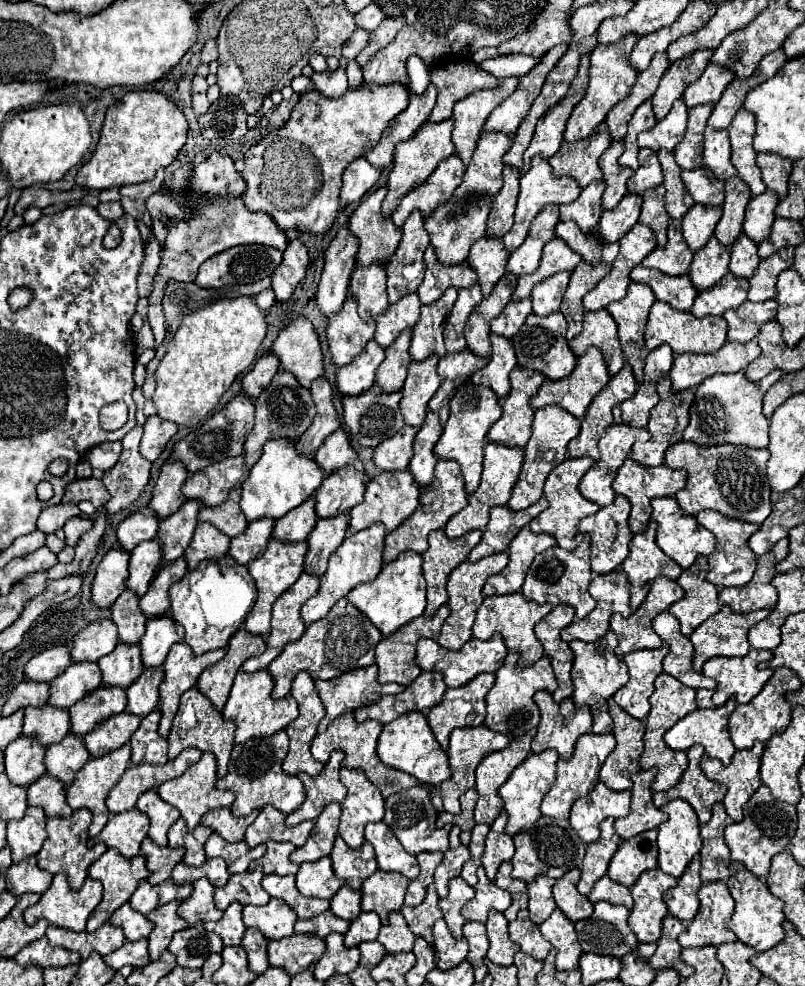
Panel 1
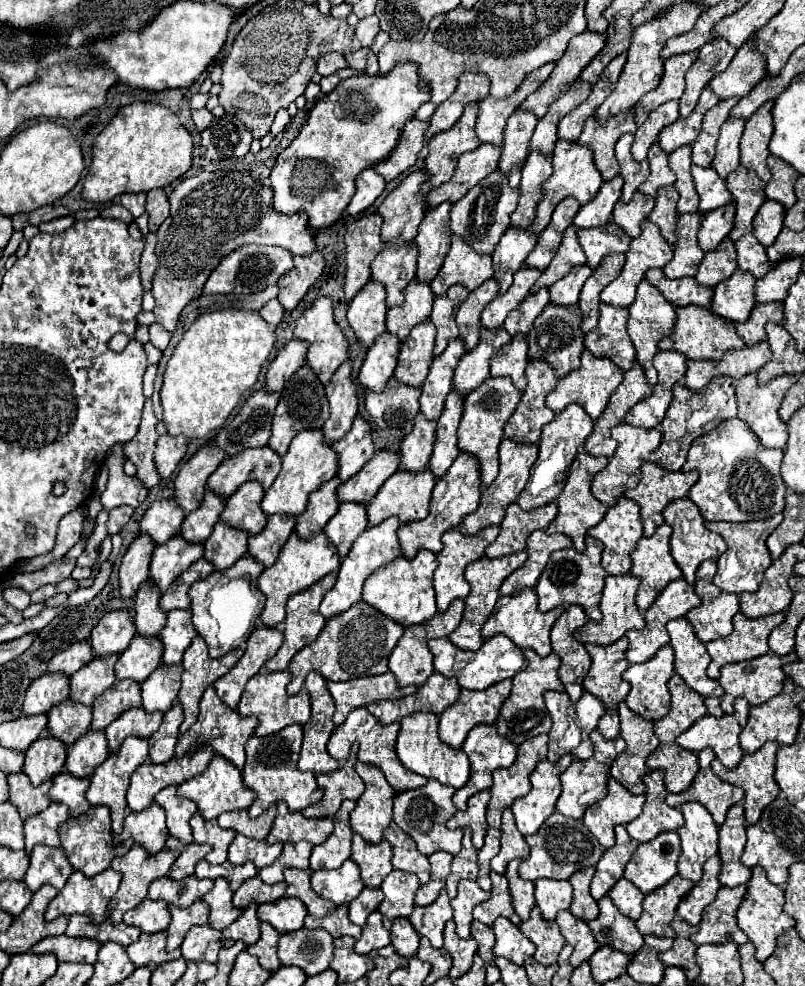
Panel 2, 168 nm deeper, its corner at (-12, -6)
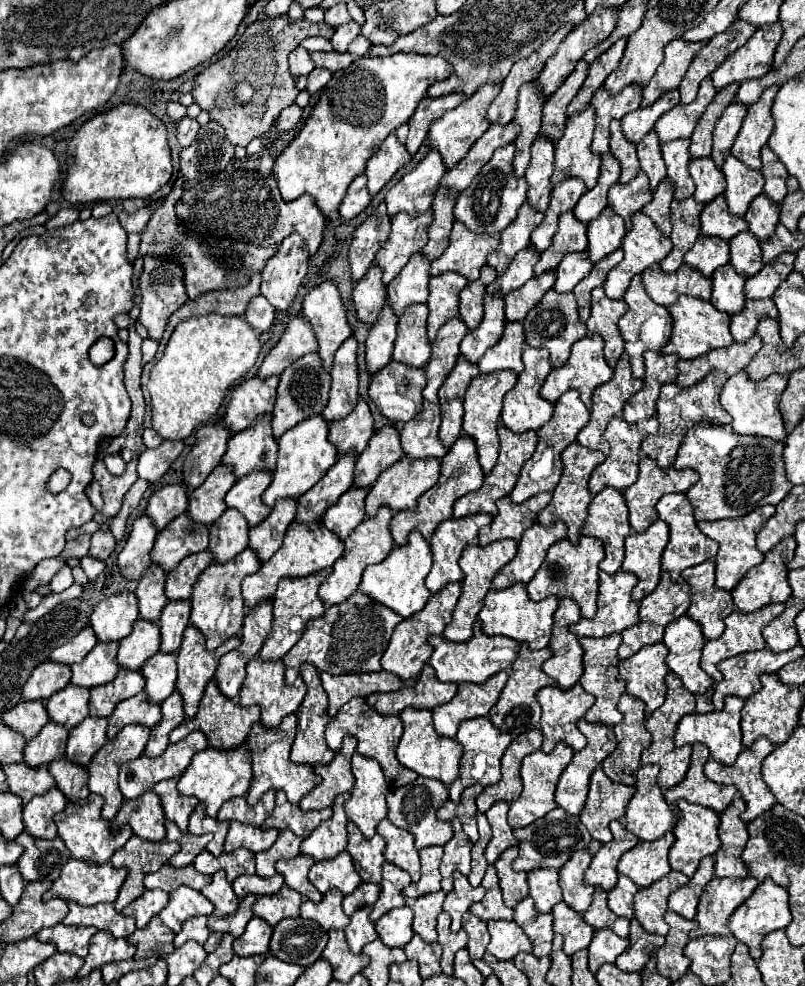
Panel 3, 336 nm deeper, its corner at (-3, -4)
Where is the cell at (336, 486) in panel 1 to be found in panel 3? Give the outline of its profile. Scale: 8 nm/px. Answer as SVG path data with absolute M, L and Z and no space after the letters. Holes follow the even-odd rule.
M393 426L381 428L373 434L371 442L367 444L367 450L363 450L363 454L359 454L357 458L353 488L373 486L377 476L385 468L393 466L401 456L403 450L399 444L399 432Z

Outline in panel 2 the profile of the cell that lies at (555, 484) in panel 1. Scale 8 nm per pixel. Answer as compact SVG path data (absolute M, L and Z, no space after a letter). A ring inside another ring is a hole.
M580 452L580 454L574 458L574 462L572 462L572 466L570 466L570 472L568 472L566 486L562 488L560 496L556 498L558 516L556 516L556 518L552 520L552 524L546 528L548 534L560 532L560 534L570 536L572 542L574 542L574 548L576 548L578 552L584 552L584 548L586 548L586 546L584 546L586 532L588 532L592 526L596 526L596 524L604 518L604 514L606 514L606 510L608 510L608 508L606 508L604 504L600 504L600 502L592 496L592 492L590 492L590 484L592 484L592 480L594 480L594 476L596 476L602 468L606 468L606 464L608 464L608 460L606 460L604 456L594 458L594 456L586 456L586 452Z

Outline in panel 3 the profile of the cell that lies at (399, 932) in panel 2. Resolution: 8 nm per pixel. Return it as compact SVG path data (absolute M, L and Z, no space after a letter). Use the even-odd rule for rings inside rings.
M409 906L389 910L383 918L379 918L379 922L375 922L375 930L381 942L389 948L405 948L413 938L411 918L413 910Z

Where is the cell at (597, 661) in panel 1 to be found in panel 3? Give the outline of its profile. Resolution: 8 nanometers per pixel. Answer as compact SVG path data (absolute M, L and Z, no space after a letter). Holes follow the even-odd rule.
M611 634L605 636L603 640L599 638L579 638L579 644L583 646L583 676L579 678L579 684L595 696L595 704L591 706L591 710L585 714L587 722L601 722L607 726L615 726L621 722L621 712L617 710L617 702L619 696L625 690L625 682L617 678L617 664L619 664L619 656L617 656L617 648L621 644L621 636L619 634Z

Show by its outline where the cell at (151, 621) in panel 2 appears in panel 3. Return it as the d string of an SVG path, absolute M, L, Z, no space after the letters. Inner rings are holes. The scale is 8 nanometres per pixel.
M149 566L141 580L139 586L135 588L135 596L139 600L139 616L149 622L159 622L161 610L167 604L165 592L163 592L163 582L167 574L159 566Z

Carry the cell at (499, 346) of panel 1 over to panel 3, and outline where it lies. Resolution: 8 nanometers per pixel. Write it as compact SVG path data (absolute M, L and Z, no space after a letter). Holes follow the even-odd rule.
M507 322L503 338L497 342L497 346L493 346L483 354L477 366L483 374L511 370L519 376L523 372L521 350L523 350L523 326L519 322Z

